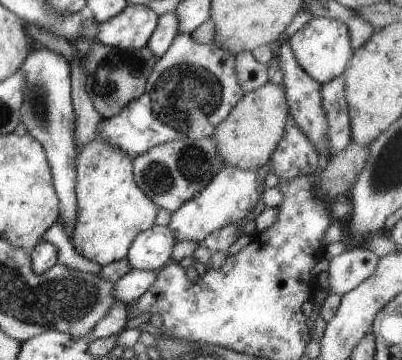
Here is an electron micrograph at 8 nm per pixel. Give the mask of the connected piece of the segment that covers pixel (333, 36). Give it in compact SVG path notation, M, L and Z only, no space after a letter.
M326 17L313 18L303 27L300 27L290 40L288 40L292 51L298 61L298 65L312 79L318 83L324 84L332 81L334 77L342 75L347 68L348 61L353 56L353 50L350 46L350 33L348 27L340 19Z

